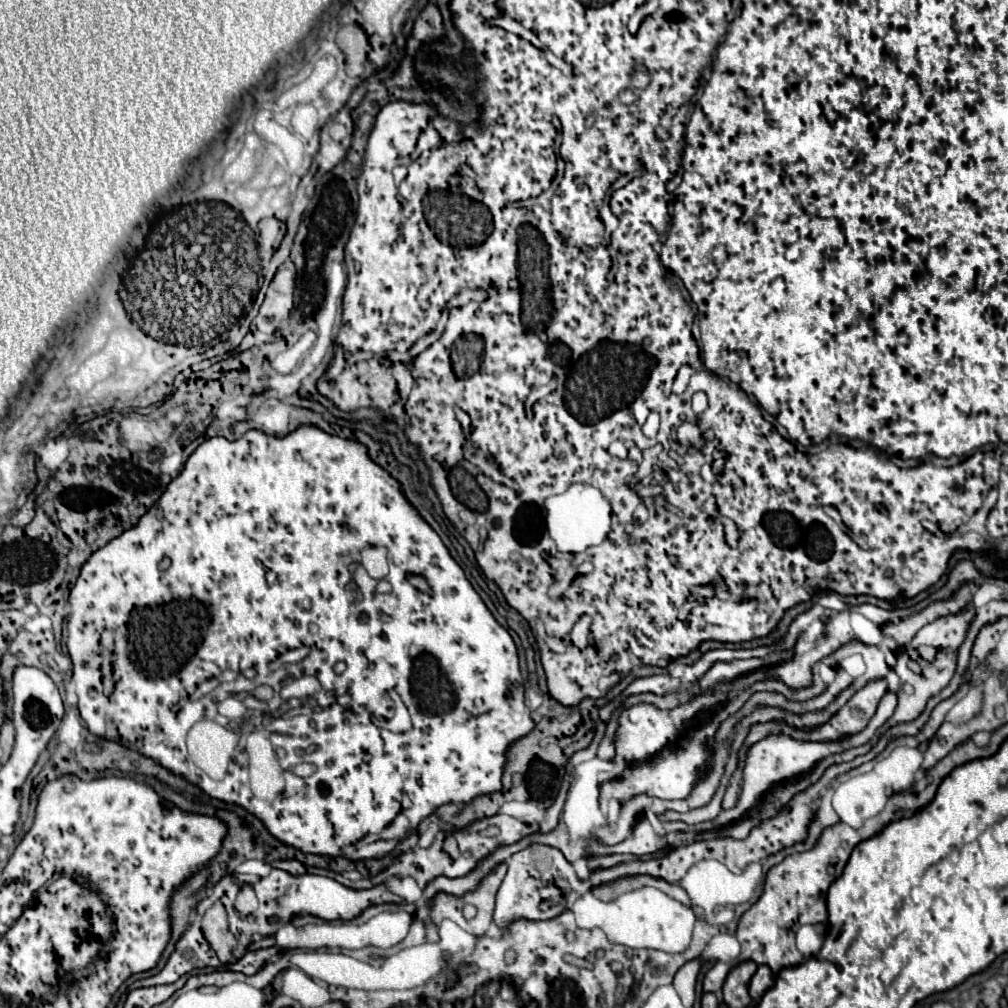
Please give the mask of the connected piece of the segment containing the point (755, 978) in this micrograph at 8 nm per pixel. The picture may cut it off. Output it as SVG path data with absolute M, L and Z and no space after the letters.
M760 965L756 969L756 973L752 975L752 979L750 979L750 987L748 987L750 997L754 1001L760 1001L760 997L764 995L764 991L768 991L772 985L774 985L774 973L770 971L770 967Z

